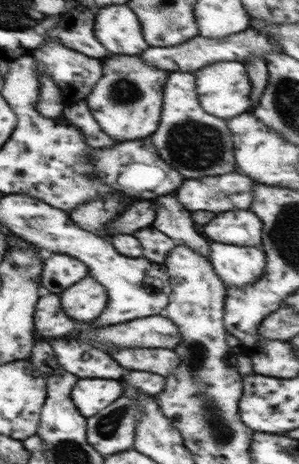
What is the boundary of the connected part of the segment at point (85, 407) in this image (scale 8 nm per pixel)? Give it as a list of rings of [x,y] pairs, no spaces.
[[[78,380],[71,396],[80,414],[88,418],[123,396],[118,380]]]

